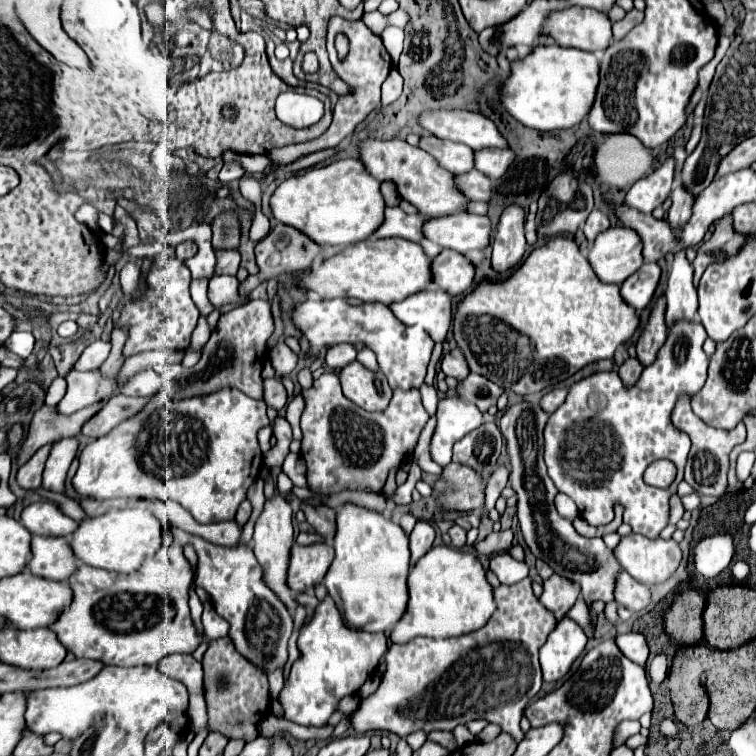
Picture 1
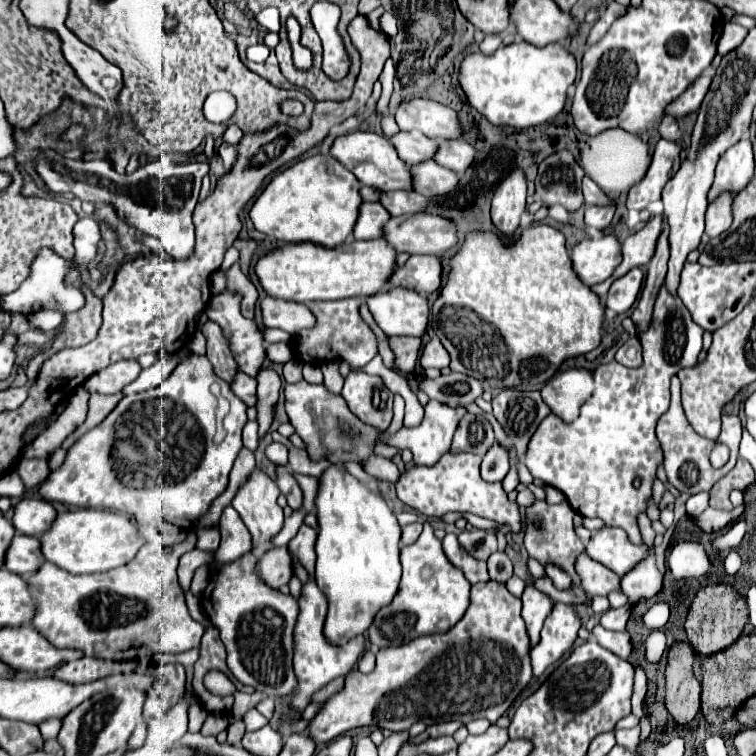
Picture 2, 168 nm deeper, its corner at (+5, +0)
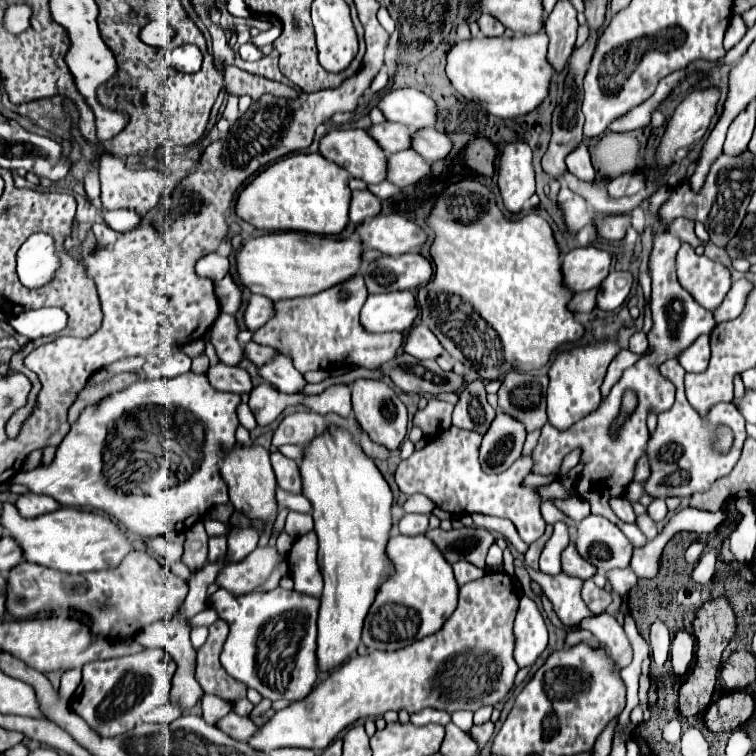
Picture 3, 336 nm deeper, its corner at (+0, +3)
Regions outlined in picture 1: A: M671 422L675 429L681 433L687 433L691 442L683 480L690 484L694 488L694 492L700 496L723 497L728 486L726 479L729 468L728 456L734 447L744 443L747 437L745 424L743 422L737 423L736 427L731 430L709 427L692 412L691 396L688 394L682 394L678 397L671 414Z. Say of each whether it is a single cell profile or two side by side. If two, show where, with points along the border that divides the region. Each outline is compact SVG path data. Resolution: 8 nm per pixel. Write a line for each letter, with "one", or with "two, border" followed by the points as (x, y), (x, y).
A: one

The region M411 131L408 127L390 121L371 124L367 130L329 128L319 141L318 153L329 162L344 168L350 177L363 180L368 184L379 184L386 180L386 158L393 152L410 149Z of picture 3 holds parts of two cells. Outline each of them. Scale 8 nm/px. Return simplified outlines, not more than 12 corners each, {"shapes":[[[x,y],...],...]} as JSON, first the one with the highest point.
{"shapes":[[[385,121],[367,131],[387,155],[410,149],[411,131]],[[329,128],[318,153],[368,184],[386,158],[367,130]]]}

